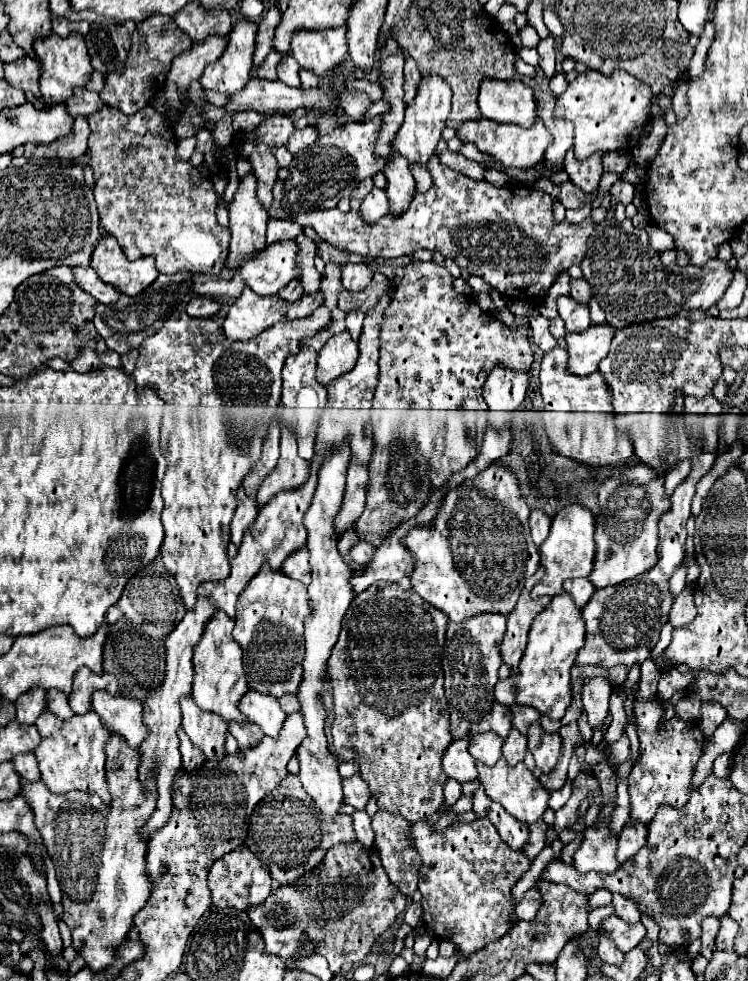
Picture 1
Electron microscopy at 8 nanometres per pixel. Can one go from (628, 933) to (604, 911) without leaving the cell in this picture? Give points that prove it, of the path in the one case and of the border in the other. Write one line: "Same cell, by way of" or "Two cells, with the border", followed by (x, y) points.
Two cells, with the border (596, 935), (596, 932), (599, 929), (599, 924), (605, 918), (608, 918), (611, 914), (614, 913)

